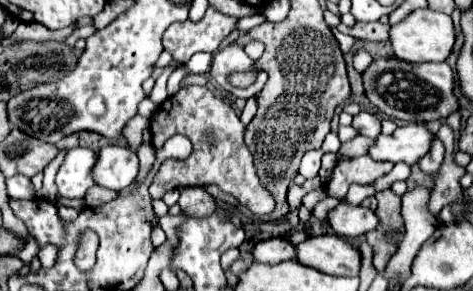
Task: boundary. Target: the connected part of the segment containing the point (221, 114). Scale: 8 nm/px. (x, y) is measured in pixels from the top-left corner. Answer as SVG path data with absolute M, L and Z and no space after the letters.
M185 85L179 89L177 95L165 99L151 115L149 131L155 149L161 149L165 139L169 139L175 133L189 137L193 143L193 153L189 159L163 163L163 167L155 175L153 185L149 187L153 199L161 199L169 189L205 187L213 183L225 193L233 195L255 215L267 215L275 209L275 199L271 197L271 193L267 193L267 189L263 189L257 169L253 165L251 151L243 143L245 125L239 121L235 109L223 99L215 97L207 87Z

